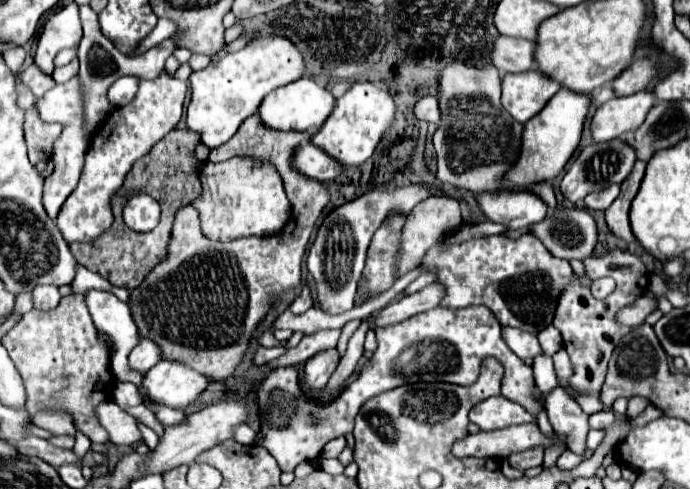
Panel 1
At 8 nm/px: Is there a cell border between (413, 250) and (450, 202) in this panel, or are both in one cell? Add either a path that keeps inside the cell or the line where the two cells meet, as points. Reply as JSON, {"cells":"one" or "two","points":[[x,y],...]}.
{"cells":"one","points":[[437,221]]}

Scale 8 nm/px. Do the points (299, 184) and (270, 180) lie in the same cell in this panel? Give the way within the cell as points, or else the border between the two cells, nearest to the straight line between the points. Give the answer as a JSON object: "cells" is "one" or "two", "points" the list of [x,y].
{"cells":"two","points":[[288,223],[292,216],[292,204],[286,195],[281,175],[275,168],[275,165],[271,161],[256,159],[250,156],[239,156]]}

